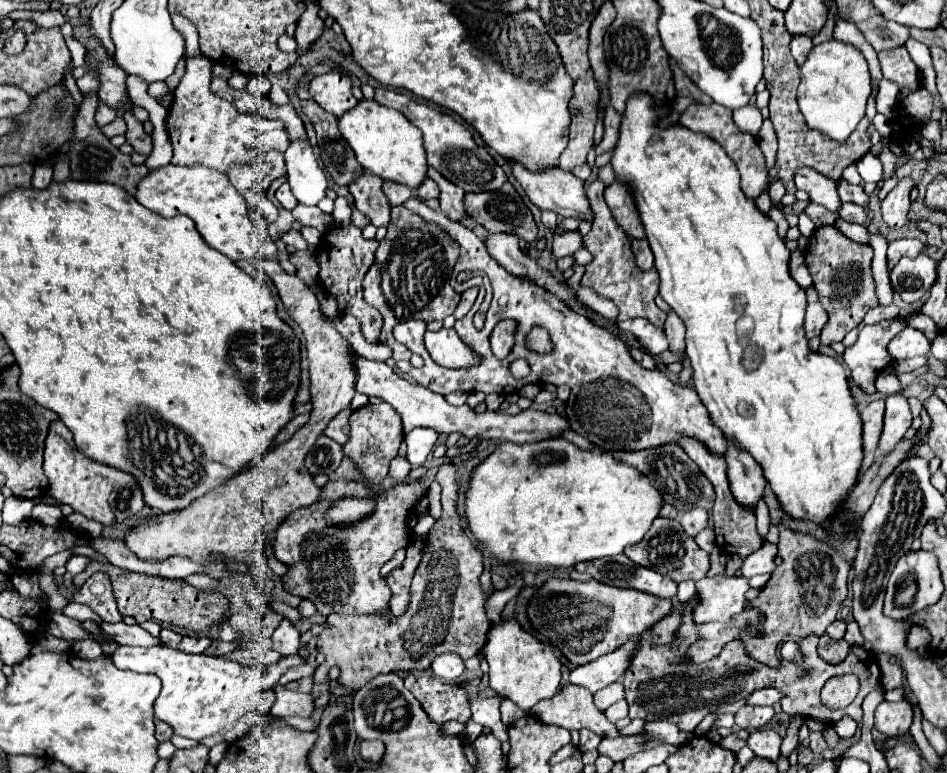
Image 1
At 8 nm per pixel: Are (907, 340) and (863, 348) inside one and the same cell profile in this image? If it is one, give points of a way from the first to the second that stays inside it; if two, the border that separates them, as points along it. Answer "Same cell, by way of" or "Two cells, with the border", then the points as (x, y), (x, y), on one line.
Two cells, with the border (896, 361), (889, 354), (887, 346), (900, 331), (905, 330), (909, 326)

